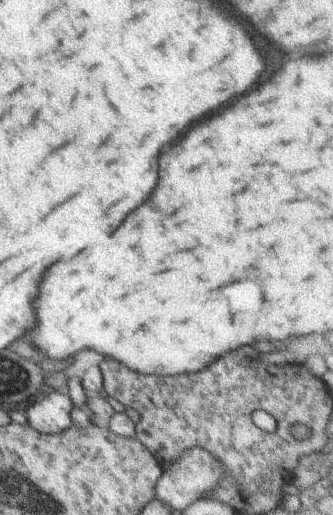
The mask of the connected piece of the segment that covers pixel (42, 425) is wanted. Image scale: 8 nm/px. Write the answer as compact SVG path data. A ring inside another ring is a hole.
M52 391L36 400L24 415L27 423L38 433L58 433L66 431L72 424L73 401L67 391Z

